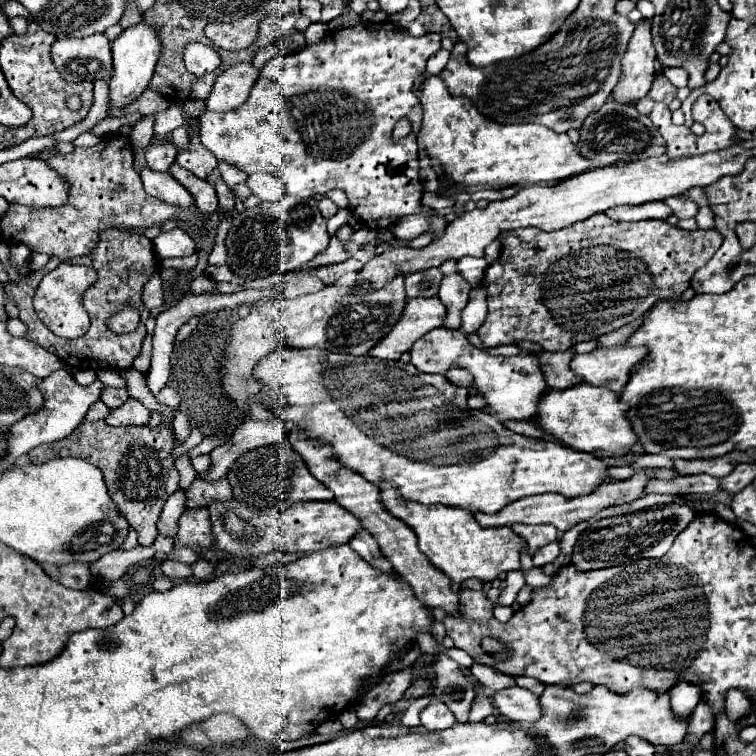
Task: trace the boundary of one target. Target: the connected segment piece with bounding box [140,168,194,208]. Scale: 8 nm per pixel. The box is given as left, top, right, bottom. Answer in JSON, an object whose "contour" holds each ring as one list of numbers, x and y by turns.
{"contour":[[144,168,140,172,140,178,144,182,144,190,150,196,154,196,166,204,180,206,180,208,192,208,194,206,192,194,184,186,180,186,180,182,176,182,168,172,156,174,154,170]]}

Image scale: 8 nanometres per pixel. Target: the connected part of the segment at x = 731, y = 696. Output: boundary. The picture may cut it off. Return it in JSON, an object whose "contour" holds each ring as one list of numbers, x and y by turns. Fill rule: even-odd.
{"contour":[[738,690,728,692,728,696,726,696,726,714,728,714,728,718,740,720,748,712,750,712,750,700,746,696,742,696]]}

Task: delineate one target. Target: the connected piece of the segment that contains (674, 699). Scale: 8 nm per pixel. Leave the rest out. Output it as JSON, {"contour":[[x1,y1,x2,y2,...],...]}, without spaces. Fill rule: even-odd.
{"contour":[[678,682,676,686,672,686,668,694,670,694,670,708,678,720,686,720,688,716,692,716,696,704,700,702,700,688,688,682]]}

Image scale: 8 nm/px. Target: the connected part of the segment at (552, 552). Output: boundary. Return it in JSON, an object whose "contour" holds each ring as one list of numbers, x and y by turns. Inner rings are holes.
{"contour":[[552,542,552,544,548,544,548,546,540,548,540,550,536,550,536,554,532,556,534,566,544,566,544,564,552,562,558,554,560,554,560,544,558,544,558,542]]}

